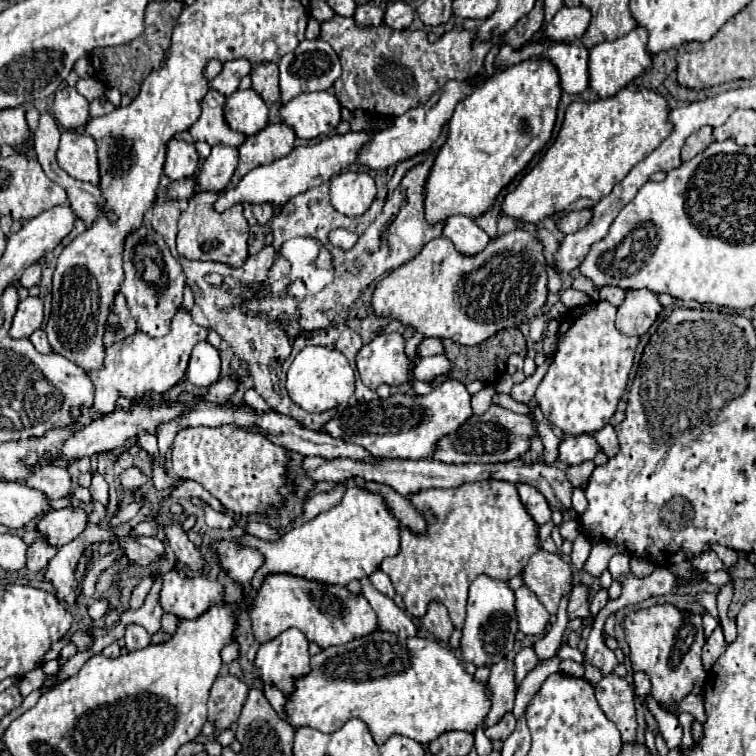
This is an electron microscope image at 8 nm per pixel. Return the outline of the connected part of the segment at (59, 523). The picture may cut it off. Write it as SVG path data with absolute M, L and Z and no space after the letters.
M68 506L62 510L48 512L38 524L38 532L56 546L64 546L84 532L88 524L88 514L80 506Z

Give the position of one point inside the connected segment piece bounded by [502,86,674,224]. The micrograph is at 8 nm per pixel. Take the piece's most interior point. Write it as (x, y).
(599, 142)

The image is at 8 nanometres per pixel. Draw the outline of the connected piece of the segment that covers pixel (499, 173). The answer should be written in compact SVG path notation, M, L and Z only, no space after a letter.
M542 58L526 60L506 68L500 74L490 76L484 84L480 84L470 96L458 102L450 122L448 122L448 138L440 146L434 166L426 178L424 186L424 214L430 226L444 224L450 216L464 214L470 218L480 218L486 210L490 210L498 198L498 194L528 166L528 162L548 144L552 136L552 128L556 122L556 108L560 102L560 80L556 68Z

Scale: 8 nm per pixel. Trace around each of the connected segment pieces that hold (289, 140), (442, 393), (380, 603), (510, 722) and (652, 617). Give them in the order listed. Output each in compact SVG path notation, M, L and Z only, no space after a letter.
M268 124L260 132L248 136L246 142L238 146L238 166L226 190L234 188L252 168L288 156L294 148L294 140L296 136L288 124Z
M446 380L436 386L430 394L424 396L408 396L408 394L392 394L384 400L372 400L364 404L356 404L344 410L344 414L334 416L324 430L330 436L348 440L352 444L360 444L372 452L372 456L392 458L392 460L420 460L432 458L436 452L438 440L456 432L468 418L472 416L470 394L466 386L458 380Z
M368 578L360 580L362 582L362 594L364 598L370 602L370 606L374 608L376 616L378 616L378 626L382 632L390 632L396 634L398 638L412 638L416 636L416 626L412 622L410 616L406 616L392 598L380 594Z
M508 712L498 724L486 728L486 736L490 740L506 740L514 732L514 726L516 726L516 718L512 716L512 712Z
M654 604L626 614L622 620L624 638L630 646L630 662L634 672L644 672L652 684L652 696L664 710L672 710L696 684L704 684L706 670L702 666L702 646L706 642L702 616L680 610L672 604Z

